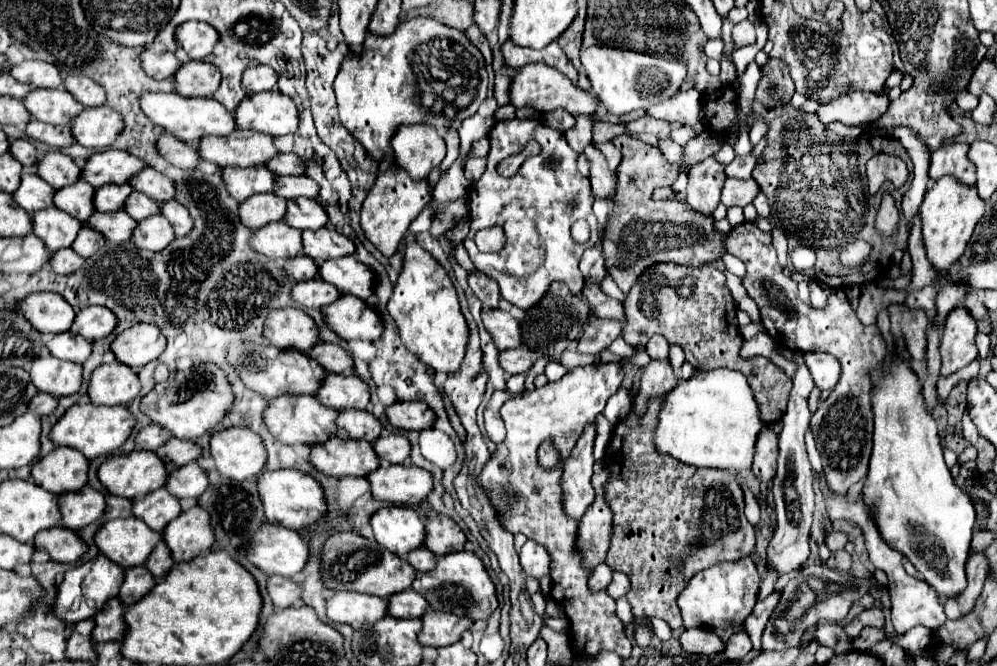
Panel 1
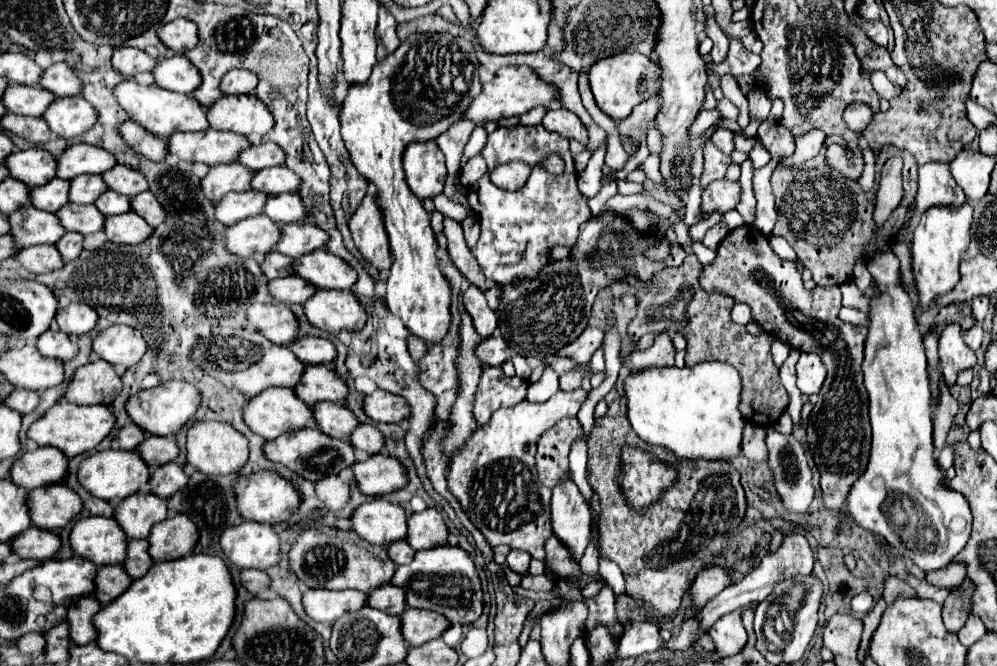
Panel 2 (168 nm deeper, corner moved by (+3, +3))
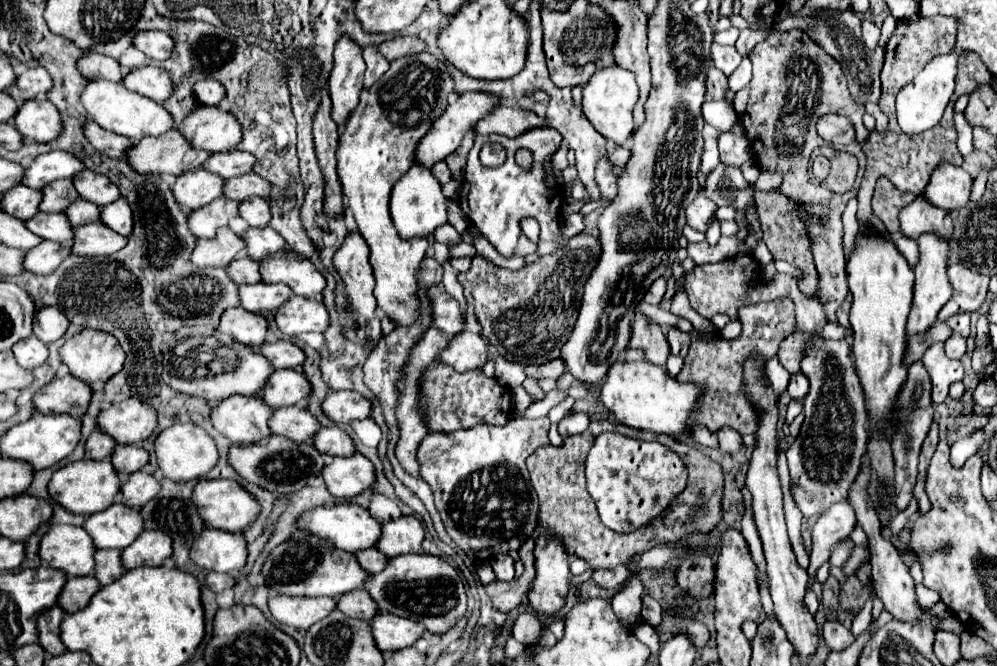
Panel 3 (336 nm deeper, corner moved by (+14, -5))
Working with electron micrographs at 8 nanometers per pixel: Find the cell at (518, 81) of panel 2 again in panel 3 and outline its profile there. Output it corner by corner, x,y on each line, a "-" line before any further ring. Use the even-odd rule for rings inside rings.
464,92
462,96
458,96
456,102
444,110
440,120
436,120
436,124
432,124
432,128
428,130
428,136
424,136
424,140
420,140
420,144
416,146
416,162
422,164
424,168
432,168
436,162
446,160
446,156
452,154
460,146
464,134
470,128
474,128
474,124
478,120
482,120
496,106
498,106
498,100
494,100
482,92

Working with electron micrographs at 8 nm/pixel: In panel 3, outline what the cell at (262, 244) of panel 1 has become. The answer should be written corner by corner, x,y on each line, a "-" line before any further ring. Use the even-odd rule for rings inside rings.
220,228
216,232
216,238
196,240
196,248
190,260
198,268
206,268
206,266
224,268
240,250
244,250
244,242
230,228

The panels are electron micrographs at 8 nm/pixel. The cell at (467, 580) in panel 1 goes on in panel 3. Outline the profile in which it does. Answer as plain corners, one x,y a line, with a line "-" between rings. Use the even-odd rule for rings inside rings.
404,554
388,560
384,572
374,574
364,590
376,600
378,612
420,620
428,632
448,632
466,614
466,590
458,572
442,558
430,554

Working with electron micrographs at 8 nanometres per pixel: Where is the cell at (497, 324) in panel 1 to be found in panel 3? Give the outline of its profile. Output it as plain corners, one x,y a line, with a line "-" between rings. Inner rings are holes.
432,286
428,290
428,298
432,300
432,324
442,330
448,338
460,334
464,330
462,314
458,302
446,294
444,286

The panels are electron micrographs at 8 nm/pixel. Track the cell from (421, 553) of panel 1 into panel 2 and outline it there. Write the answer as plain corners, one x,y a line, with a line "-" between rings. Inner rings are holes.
399,540
395,544
389,544
387,548
391,560
395,560
395,564
409,564
415,556
415,550
407,544
407,540

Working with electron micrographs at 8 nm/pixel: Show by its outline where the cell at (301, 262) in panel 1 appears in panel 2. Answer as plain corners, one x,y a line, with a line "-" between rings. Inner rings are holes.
271,252
271,254
267,254
267,258
265,258
265,262
261,264
261,268
263,268
265,276
267,276
269,280
273,280
273,278
283,278
283,276
295,274
293,268
291,268
291,264
293,264
293,258
283,256
283,254
279,254
279,252

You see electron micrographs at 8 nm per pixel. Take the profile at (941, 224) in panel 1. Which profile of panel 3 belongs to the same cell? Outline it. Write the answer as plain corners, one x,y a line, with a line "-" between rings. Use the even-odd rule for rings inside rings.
934,234
928,236
920,236
918,238
918,248
920,248
920,262
914,266
914,274
916,274
916,284
914,284
914,300
912,300
912,310
908,316
908,334
920,334
926,332
940,308
950,300
952,296
952,286
950,280
946,276
946,262
948,262
948,240
940,240

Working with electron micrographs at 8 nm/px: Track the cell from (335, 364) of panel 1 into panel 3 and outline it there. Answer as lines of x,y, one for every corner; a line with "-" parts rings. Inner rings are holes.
286,340
264,342
260,346
260,354
264,354
274,368
292,368
304,362
304,352
296,344

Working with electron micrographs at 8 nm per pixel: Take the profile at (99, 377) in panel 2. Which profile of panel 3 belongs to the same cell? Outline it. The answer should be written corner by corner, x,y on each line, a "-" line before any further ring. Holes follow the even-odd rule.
70,374
56,378
34,394
34,410
42,414
70,414
80,418
92,398
92,390

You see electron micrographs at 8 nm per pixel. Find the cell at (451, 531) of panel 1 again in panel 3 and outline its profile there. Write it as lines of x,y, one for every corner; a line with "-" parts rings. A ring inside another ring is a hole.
400,516
396,520
390,520
382,524
382,536
380,542
376,542
376,548
384,552
388,558
400,556
400,554
418,554
424,540
424,528
422,522
416,516

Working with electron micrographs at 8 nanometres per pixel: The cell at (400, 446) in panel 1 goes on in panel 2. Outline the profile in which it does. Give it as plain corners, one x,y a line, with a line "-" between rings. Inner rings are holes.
369,424
357,426
357,430
349,436
349,442
353,444
359,460
367,460
373,454
385,450
385,436
379,432
377,426
369,426

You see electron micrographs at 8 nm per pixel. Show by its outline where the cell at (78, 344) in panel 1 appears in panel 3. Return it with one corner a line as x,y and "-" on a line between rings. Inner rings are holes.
28,336
28,338
20,340
20,344
12,346
12,352
14,352
18,364
22,368
28,368
28,370
38,368
48,358
46,344
42,344
36,336

